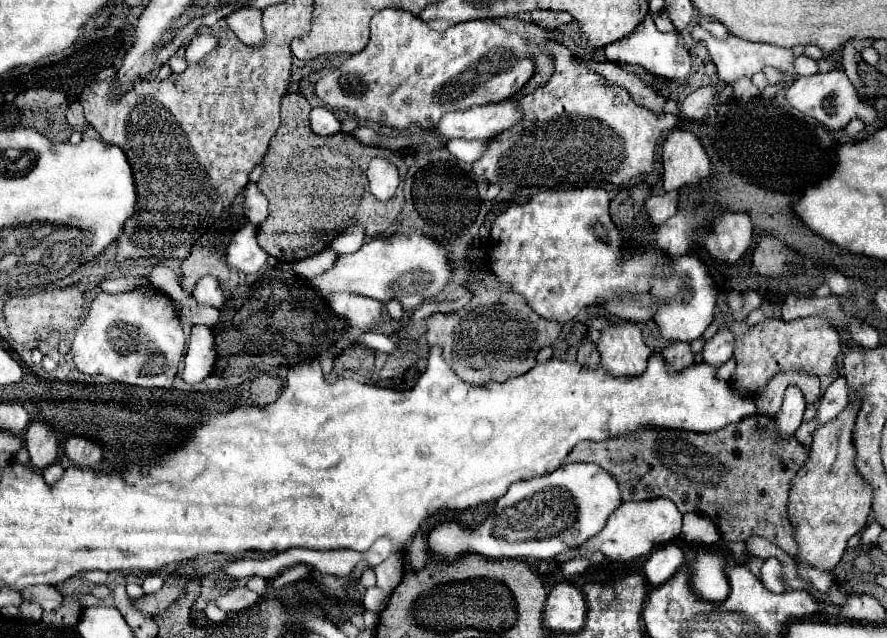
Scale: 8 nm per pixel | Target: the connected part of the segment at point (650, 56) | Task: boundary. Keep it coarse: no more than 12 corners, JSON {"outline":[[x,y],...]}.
{"outline":[[650,14],[630,36],[606,46],[612,62],[680,80],[690,54],[678,32],[660,32]]}

